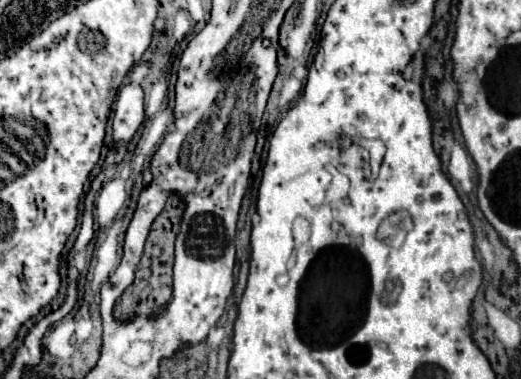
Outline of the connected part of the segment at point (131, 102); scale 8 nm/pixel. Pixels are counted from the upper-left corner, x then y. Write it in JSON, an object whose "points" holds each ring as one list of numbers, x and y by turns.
{"points":[[125,85,115,101,113,139,117,147,109,151,104,163,113,165,123,160,127,152,127,143,139,129,141,121,143,121,143,89,139,85]]}

